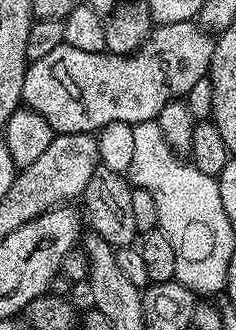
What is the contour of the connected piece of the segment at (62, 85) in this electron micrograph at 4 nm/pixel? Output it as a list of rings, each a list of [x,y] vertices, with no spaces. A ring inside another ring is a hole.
[[[198,21],[178,22],[177,24],[165,24],[164,26],[156,25],[148,34],[139,49],[134,50],[132,54],[112,54],[110,52],[81,52],[81,48],[73,48],[66,44],[53,48],[53,52],[48,52],[46,56],[41,56],[41,60],[30,63],[27,67],[27,75],[25,76],[25,84],[23,85],[23,101],[22,105],[30,108],[33,112],[41,112],[41,116],[45,116],[45,120],[49,120],[49,124],[54,128],[56,134],[95,134],[100,131],[103,126],[113,122],[128,122],[134,124],[136,122],[154,122],[158,119],[161,108],[165,108],[165,104],[182,99],[189,92],[189,88],[193,88],[193,84],[197,84],[197,80],[201,80],[207,76],[207,69],[213,60],[213,48],[215,47],[215,38],[208,31],[199,25]]]

